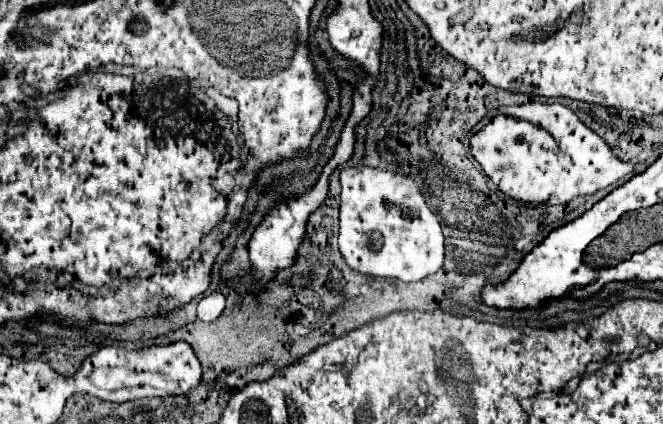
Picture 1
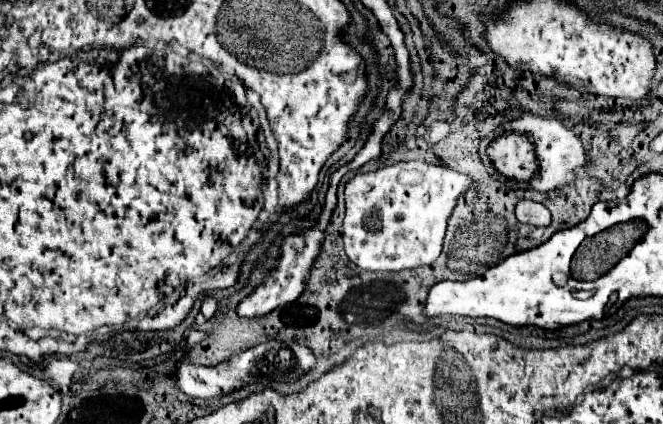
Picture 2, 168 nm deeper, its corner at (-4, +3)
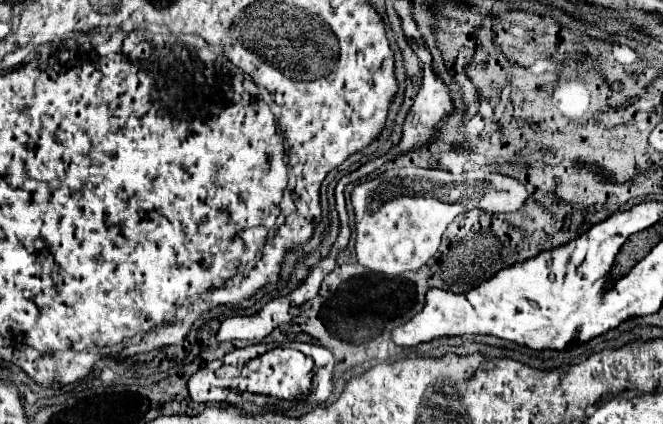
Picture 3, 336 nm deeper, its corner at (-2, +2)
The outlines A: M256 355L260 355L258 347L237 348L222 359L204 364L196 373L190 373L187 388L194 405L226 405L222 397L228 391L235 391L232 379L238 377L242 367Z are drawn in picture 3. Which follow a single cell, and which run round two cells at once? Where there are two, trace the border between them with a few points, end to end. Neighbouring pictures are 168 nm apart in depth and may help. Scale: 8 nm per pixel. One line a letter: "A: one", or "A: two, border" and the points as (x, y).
A: one

